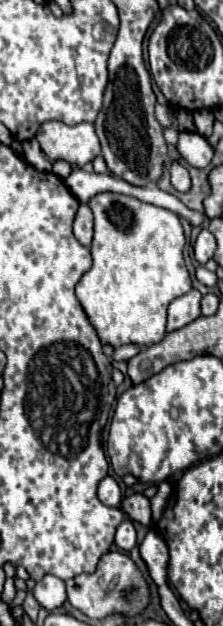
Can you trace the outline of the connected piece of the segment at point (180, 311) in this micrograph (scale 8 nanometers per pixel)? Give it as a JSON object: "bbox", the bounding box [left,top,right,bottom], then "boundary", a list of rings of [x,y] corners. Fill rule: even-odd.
{"bbox":[168,288,202,328],"boundary":[[[192,288],[188,294],[176,298],[168,306],[168,328],[182,328],[200,316],[202,294]]]}

